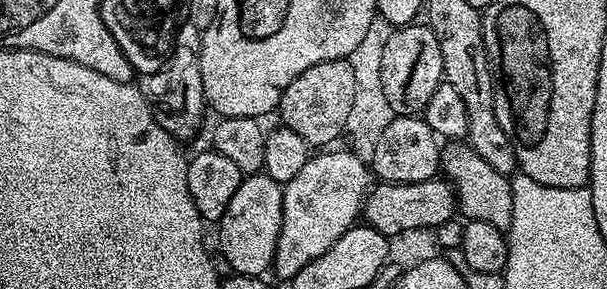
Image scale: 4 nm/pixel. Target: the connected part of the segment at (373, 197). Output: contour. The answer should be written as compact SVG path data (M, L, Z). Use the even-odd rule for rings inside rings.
M440 177L422 182L391 182L374 185L366 194L363 222L366 226L375 227L380 234L392 236L408 232L411 228L433 230L439 224L454 218L457 209L457 196L452 186Z

